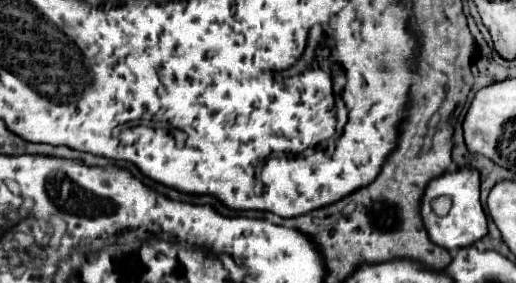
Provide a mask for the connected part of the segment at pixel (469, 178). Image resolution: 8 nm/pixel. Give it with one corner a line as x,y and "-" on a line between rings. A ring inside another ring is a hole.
460,169
456,173
444,173
438,179
430,181
428,187
426,187
426,193
422,197
422,219
424,219
424,227
430,235
430,239
436,245
440,245
448,251
462,249
462,247
468,247
468,245
474,245
476,241
480,241
488,233
488,219
484,215
482,203
480,203
480,177
478,177
478,171
-
440,195
446,195
446,197
452,199
452,209
446,217
438,217
432,211
432,205
430,205
432,199
436,199

